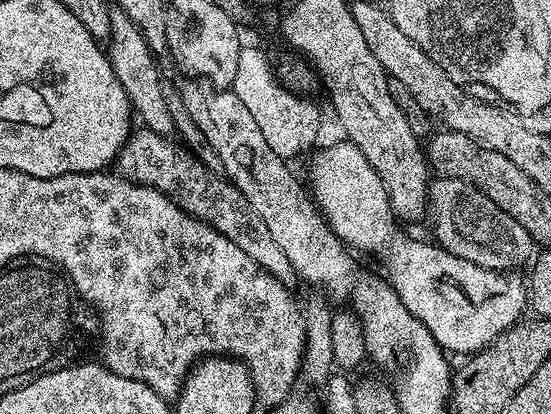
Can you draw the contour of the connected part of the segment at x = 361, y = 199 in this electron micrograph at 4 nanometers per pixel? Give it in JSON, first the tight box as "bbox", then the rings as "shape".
{"bbox":[309,140,529,356],"shape":[[[348,140],[340,141],[341,142],[331,144],[314,154],[311,160],[311,168],[309,170],[309,178],[311,180],[311,184],[309,183],[311,196],[314,202],[317,203],[318,209],[324,215],[328,225],[332,228],[333,231],[335,231],[336,235],[341,238],[342,242],[344,242],[352,249],[356,250],[357,248],[363,252],[373,254],[383,262],[387,270],[387,272],[385,271],[386,277],[392,287],[396,290],[396,293],[401,298],[403,304],[407,306],[407,310],[409,310],[411,314],[415,315],[417,319],[421,320],[421,322],[427,326],[428,330],[434,336],[436,342],[440,344],[442,349],[451,354],[452,352],[455,352],[457,354],[461,354],[460,356],[469,356],[477,353],[477,351],[481,350],[487,344],[493,342],[494,339],[501,335],[505,330],[509,330],[510,327],[516,325],[524,315],[522,314],[524,308],[526,310],[529,304],[528,285],[526,284],[524,277],[522,275],[519,277],[519,274],[515,272],[485,269],[481,265],[475,264],[473,261],[463,260],[462,257],[451,255],[451,253],[447,252],[436,243],[430,242],[429,244],[427,242],[411,238],[409,235],[405,234],[401,230],[403,228],[395,219],[395,215],[393,213],[393,209],[390,206],[390,200],[387,196],[386,189],[383,188],[382,181],[379,180],[378,173],[375,172],[374,168],[371,167],[370,161],[367,160],[365,156],[363,156],[363,152],[360,152],[358,146],[353,142],[350,142]]]}

